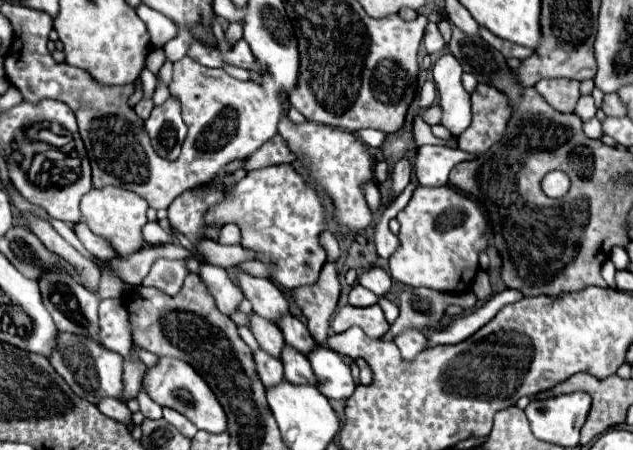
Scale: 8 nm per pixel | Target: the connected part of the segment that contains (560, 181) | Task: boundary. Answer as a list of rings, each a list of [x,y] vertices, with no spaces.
[[[561,171],[547,173],[543,179],[543,191],[555,199],[563,197],[569,191],[569,177],[565,177],[565,173],[561,173]]]

